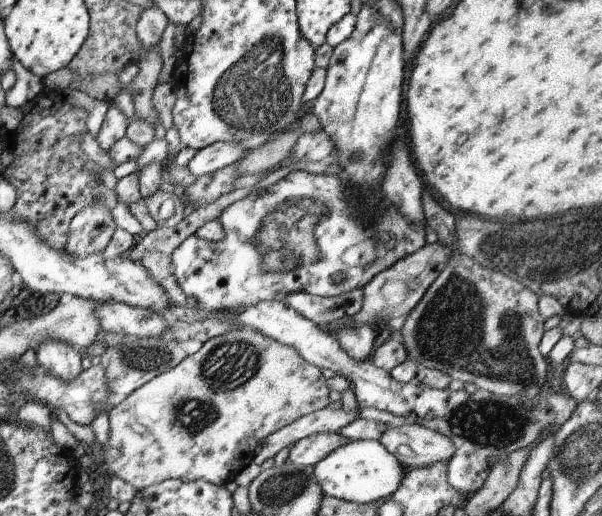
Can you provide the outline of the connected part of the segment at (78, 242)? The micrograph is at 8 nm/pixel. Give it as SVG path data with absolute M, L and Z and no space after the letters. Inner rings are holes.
M93 201L70 219L62 250L74 257L100 253L115 228L110 210Z

